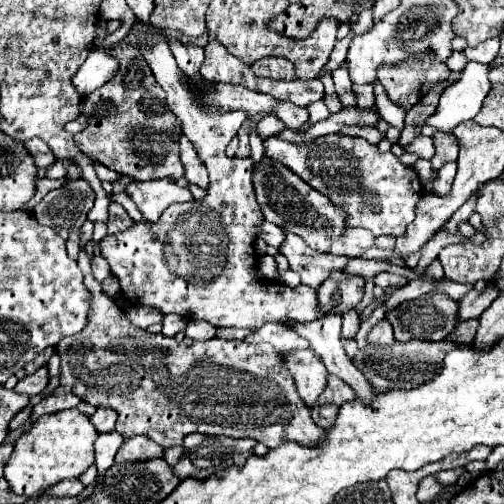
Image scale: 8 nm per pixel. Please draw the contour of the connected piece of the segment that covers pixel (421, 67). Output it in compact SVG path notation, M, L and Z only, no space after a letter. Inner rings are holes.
M411 60L403 66L381 68L379 82L383 84L391 102L409 110L429 92L431 86L445 82L449 74L451 70L435 60Z

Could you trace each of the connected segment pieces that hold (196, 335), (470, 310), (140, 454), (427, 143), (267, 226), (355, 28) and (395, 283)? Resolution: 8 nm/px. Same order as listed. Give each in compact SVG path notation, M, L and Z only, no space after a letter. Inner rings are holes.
M192 320L185 330L186 336L195 341L210 340L216 336L216 328L204 320Z
M491 282L487 284L487 288L483 292L477 292L475 288L469 290L469 294L465 294L459 300L459 318L461 320L479 318L497 296L499 296L499 290L495 290L495 286L491 286Z
M133 436L127 440L115 456L115 464L131 464L131 462L147 462L151 458L163 458L163 448L151 442L145 436Z
M419 134L411 144L407 144L404 147L407 152L411 152L411 154L415 154L415 156L419 156L419 158L425 158L425 160L431 160L433 158L433 154L435 154L435 146L431 144L431 138L429 136L423 136L423 134Z
M263 220L261 226L259 226L257 238L261 238L265 244L277 248L277 246L281 246L281 242L283 242L283 230L281 230L279 226L275 226L275 224Z
M367 10L367 12L361 12L361 14L359 14L359 20L357 20L355 24L351 24L349 28L351 28L351 34L353 34L353 36L359 36L359 34L365 34L365 30L369 30L371 24L373 24L371 10Z
M381 272L375 276L375 286L381 286L381 288L399 288L399 286L405 286L407 280L397 276L397 274L389 274L389 272Z

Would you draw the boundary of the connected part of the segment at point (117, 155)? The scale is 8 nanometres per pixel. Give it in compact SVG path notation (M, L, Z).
M119 42L107 52L119 60L121 68L113 80L81 100L81 112L89 124L73 136L75 146L95 162L127 174L133 180L167 178L173 182L181 178L185 174L179 158L179 138L183 130L175 128L177 118L167 110L165 90L155 82L151 68L135 46Z

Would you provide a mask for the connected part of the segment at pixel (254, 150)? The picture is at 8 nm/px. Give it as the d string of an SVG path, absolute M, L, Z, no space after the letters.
M256 127L252 128L250 137L250 147L251 147L251 158L255 164L258 166L263 159L264 156L264 146L263 140L259 138L258 134L256 133Z

